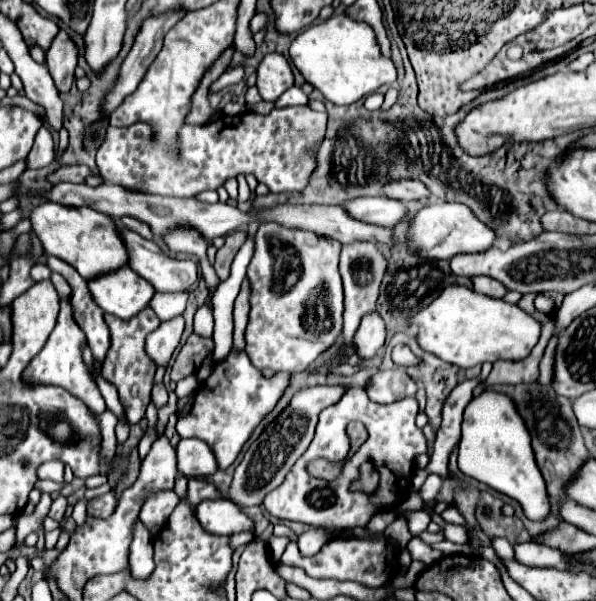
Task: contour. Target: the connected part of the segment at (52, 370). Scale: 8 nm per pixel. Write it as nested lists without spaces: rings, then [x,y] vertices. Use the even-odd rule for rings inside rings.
[[[59,298],[61,310],[59,310],[59,318],[57,318],[57,326],[51,332],[45,348],[29,362],[29,366],[25,368],[23,380],[27,384],[45,384],[45,386],[61,386],[65,390],[69,390],[69,394],[81,398],[95,414],[101,414],[107,406],[105,400],[93,380],[93,372],[91,366],[85,364],[83,360],[83,346],[85,342],[85,332],[77,326],[77,322],[73,322],[73,310],[69,306],[69,298]]]

